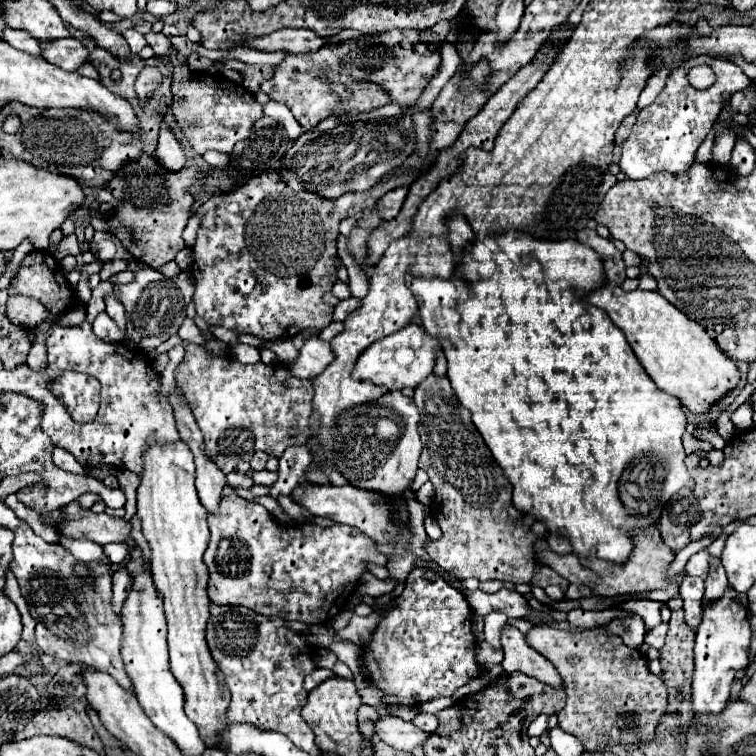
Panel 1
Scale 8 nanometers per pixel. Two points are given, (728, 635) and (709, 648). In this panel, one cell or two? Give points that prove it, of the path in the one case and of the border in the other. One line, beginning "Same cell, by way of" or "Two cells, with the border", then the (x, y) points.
Same cell, by way of (718, 642)

